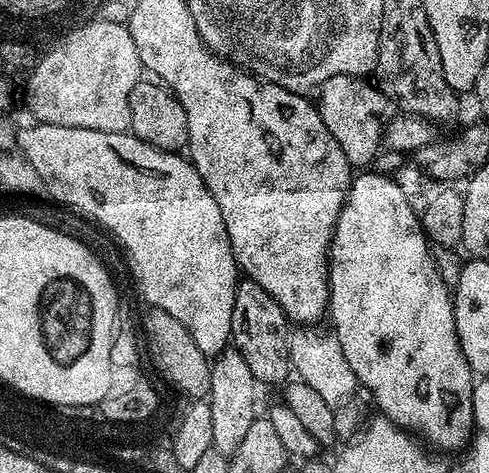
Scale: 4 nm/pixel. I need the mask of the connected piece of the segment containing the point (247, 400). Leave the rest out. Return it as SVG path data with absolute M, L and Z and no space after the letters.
M225 348L211 359L208 372L208 393L206 401L210 408L212 426L212 449L231 456L242 444L252 419L257 417L256 389L258 383L246 365L246 360L235 348Z

